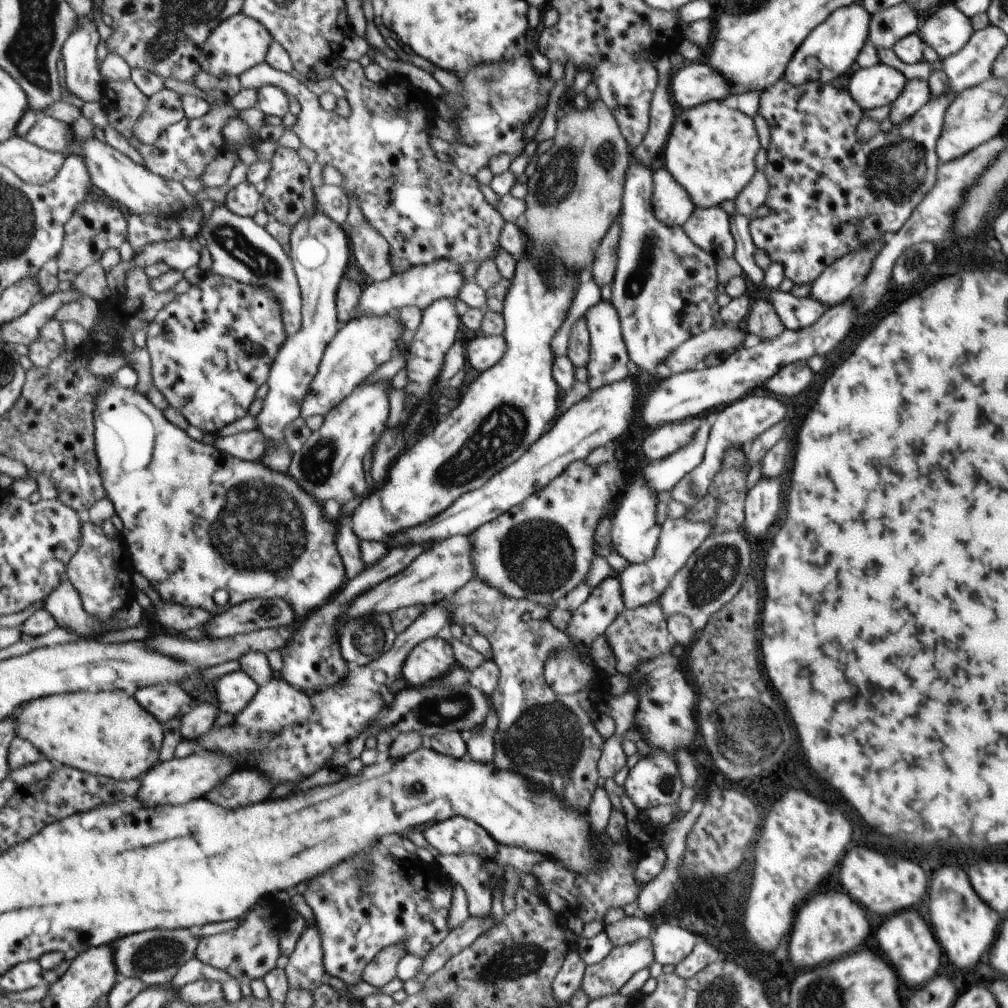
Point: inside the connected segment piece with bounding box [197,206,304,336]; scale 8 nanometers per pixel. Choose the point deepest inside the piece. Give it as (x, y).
(243, 250)

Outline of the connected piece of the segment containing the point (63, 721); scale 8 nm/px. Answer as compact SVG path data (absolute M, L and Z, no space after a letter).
M124 690L48 696L24 704L13 716L18 720L19 736L30 740L49 759L80 771L96 776L108 776L122 782L141 779L162 763L164 738L166 738L162 721L154 713L143 708L134 695Z

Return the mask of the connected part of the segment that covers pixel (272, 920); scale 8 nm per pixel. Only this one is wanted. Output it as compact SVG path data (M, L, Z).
M275 895L267 898L264 906L257 905L234 930L204 937L197 951L199 960L232 974L241 984L249 985L256 979L265 979L277 969L278 960L283 956L282 936L294 923L294 909Z

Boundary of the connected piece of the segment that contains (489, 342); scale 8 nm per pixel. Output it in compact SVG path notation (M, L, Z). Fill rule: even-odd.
M477 332L467 336L464 350L472 368L482 373L504 356L506 340L502 335L485 336Z

